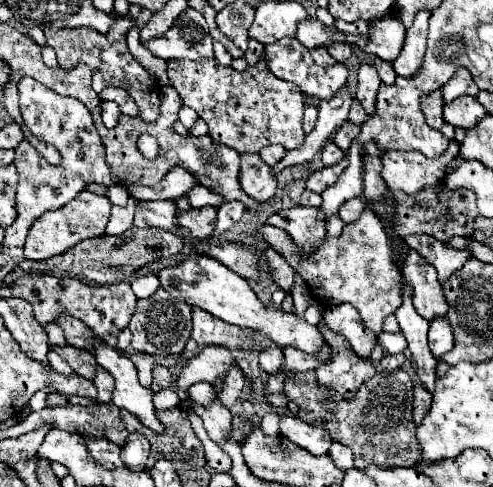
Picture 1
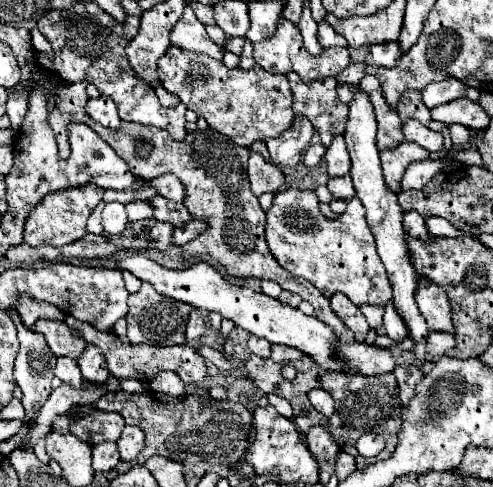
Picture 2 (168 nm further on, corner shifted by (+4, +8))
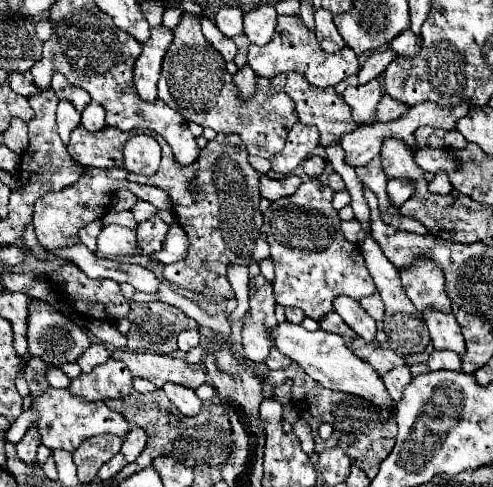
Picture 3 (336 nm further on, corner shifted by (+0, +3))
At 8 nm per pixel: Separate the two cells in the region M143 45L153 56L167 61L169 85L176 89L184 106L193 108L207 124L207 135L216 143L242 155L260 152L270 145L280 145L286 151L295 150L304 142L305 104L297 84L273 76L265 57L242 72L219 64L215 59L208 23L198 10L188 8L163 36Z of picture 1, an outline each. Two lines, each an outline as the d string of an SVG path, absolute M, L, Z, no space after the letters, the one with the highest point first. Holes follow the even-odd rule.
M194 8L184 11L163 36L146 41L143 45L153 56L165 61L215 58L208 23L203 14Z
M263 57L254 66L247 66L242 72L234 70L232 66L223 66L215 58L204 58L196 61L174 59L167 61L166 73L170 79L170 86L176 89L184 106L193 108L200 118L207 124L207 135L216 143L232 148L239 155L257 153L264 147L280 145L286 151L299 148L305 140L303 129L303 114L305 104L303 94L297 84L286 82L273 76L268 63Z

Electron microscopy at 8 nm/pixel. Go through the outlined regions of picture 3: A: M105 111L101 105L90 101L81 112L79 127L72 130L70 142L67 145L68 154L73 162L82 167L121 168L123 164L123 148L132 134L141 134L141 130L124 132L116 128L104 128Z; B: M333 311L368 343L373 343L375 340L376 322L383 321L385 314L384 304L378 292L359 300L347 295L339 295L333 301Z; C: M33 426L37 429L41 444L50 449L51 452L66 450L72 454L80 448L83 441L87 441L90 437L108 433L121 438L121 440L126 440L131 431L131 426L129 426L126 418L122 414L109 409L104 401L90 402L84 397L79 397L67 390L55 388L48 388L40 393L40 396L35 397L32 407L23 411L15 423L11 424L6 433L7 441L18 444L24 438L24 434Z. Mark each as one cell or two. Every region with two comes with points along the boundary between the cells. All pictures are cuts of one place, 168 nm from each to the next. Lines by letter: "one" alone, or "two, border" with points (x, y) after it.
A: two, border (80, 124), (89, 131), (103, 128)
B: two, border (359, 300), (361, 306), (375, 322)
C: one

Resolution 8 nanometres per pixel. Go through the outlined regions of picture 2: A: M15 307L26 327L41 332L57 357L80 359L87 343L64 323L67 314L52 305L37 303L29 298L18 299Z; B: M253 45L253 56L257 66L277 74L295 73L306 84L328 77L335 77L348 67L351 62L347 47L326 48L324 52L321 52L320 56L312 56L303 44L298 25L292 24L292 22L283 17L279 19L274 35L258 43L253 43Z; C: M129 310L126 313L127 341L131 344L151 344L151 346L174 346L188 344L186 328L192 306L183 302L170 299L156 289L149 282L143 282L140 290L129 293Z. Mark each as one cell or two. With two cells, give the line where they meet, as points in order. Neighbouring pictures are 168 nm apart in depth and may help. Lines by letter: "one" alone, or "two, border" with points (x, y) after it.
A: two, border (63, 321), (40, 318), (33, 324), (32, 328)
B: one
C: one

